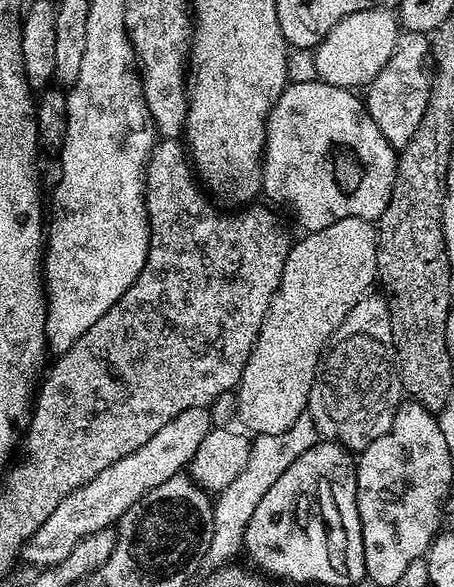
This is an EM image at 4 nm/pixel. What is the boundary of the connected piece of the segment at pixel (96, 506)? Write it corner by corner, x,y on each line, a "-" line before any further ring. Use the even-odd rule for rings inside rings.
191,407
186,413
178,413
174,421
166,421
142,449
134,449
134,453
126,453
122,461
114,461
94,477
94,481
86,481
82,489
74,489
70,497
59,503
58,509
46,517
46,521
24,542
22,559
28,563
37,563
37,568
52,567
55,563
66,561
70,557
70,549
78,541
95,531
109,530
120,522
122,513
130,509
148,491
153,491
162,485
162,481
170,481
170,477
181,474
191,464
194,453
198,453
198,445
206,441
211,423
211,413
208,407

